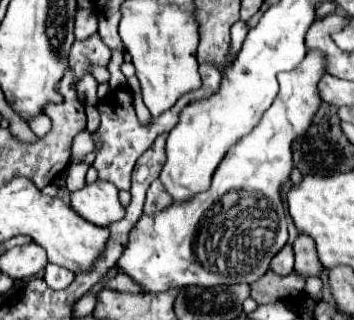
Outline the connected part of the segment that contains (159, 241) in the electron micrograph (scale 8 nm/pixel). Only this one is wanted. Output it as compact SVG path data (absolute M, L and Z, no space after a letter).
M318 50L306 54L302 64L296 70L278 74L280 92L274 98L272 106L264 112L260 124L246 134L234 150L230 150L212 176L212 184L196 198L188 198L186 202L172 202L166 210L158 214L142 214L136 222L134 230L130 230L130 242L118 260L118 268L128 274L142 292L168 292L180 286L230 286L238 282L252 284L266 270L270 260L286 246L288 230L286 216L280 198L280 188L288 180L292 170L292 140L304 134L320 106L320 96L316 90L318 80L324 76L324 56Z

